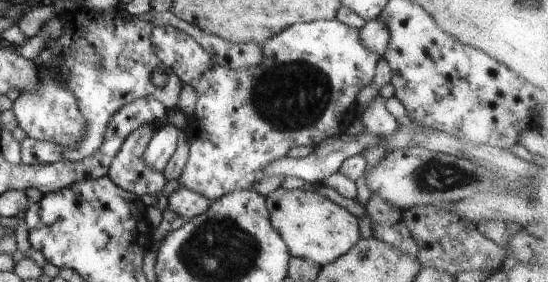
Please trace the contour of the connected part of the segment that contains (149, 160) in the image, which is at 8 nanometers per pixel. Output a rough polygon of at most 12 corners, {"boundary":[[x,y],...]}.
{"boundary":[[157,127],[144,149],[144,165],[164,171],[176,151],[180,130]]}

